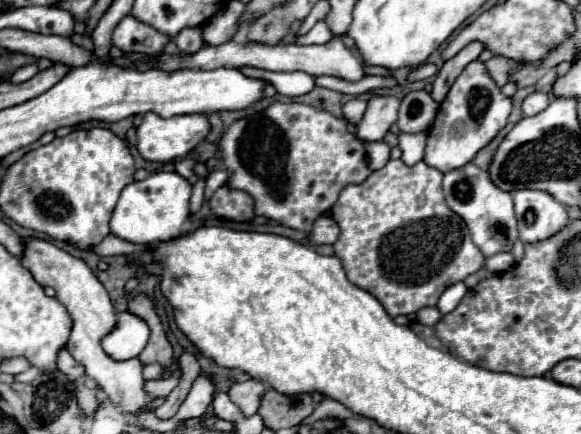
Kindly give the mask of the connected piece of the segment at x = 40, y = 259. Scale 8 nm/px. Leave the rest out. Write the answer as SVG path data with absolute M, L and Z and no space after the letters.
M23 238L23 254L21 264L31 270L33 278L41 284L41 286L51 286L57 292L57 300L67 308L71 320L73 320L73 328L71 328L71 338L69 338L69 352L71 356L85 366L85 372L89 378L93 378L99 388L105 392L105 396L119 406L123 412L135 412L135 410L149 410L147 408L147 396L143 392L143 364L139 362L139 358L131 358L125 362L115 362L111 358L107 358L107 354L101 348L101 338L115 326L117 322L117 314L115 308L107 296L107 290L103 288L103 284L97 280L97 276L93 274L93 270L81 260L71 256L69 252L57 248L53 242L49 240L41 240L41 238Z

